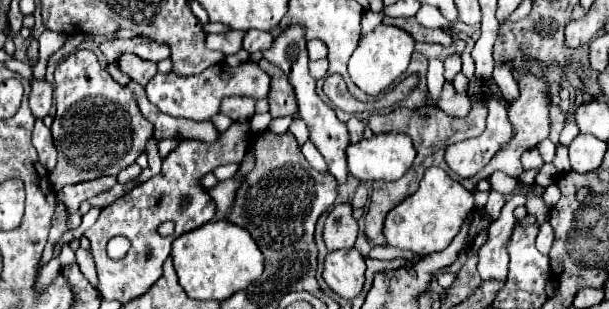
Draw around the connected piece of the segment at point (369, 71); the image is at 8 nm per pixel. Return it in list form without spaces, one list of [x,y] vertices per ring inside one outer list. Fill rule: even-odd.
[[[393,25],[375,27],[373,31],[365,33],[359,39],[359,45],[349,59],[351,81],[367,95],[379,95],[381,91],[389,89],[389,85],[407,71],[411,53],[413,53],[413,45],[415,45],[413,37],[409,37],[409,33],[399,27],[393,27]]]

